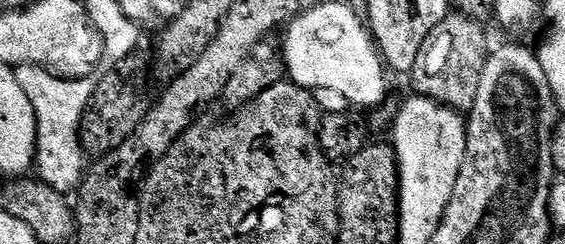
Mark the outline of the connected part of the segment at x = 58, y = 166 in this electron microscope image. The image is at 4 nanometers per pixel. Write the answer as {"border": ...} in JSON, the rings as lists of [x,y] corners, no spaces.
{"border":[[[16,66],[17,85],[29,97],[35,114],[35,138],[37,140],[38,178],[60,193],[74,192],[85,171],[85,152],[79,144],[79,124],[93,97],[96,80],[79,79],[76,83],[62,83],[58,74],[42,67]]]}

